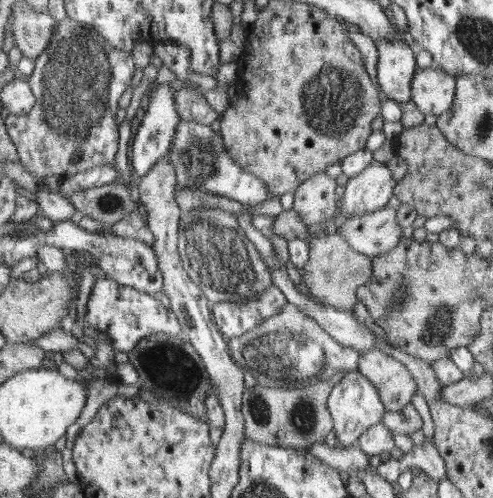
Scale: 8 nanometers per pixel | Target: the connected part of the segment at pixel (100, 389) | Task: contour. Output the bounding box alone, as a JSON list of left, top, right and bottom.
[58,361,142,463]

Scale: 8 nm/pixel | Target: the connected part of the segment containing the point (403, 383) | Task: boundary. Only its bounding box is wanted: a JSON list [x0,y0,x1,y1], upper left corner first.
[360,347,418,412]

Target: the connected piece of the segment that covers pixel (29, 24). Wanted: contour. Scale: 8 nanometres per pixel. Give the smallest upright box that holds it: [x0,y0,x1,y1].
[12,1,59,62]

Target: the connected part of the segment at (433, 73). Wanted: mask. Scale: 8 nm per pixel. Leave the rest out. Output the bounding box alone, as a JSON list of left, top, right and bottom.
[411,68,457,116]

